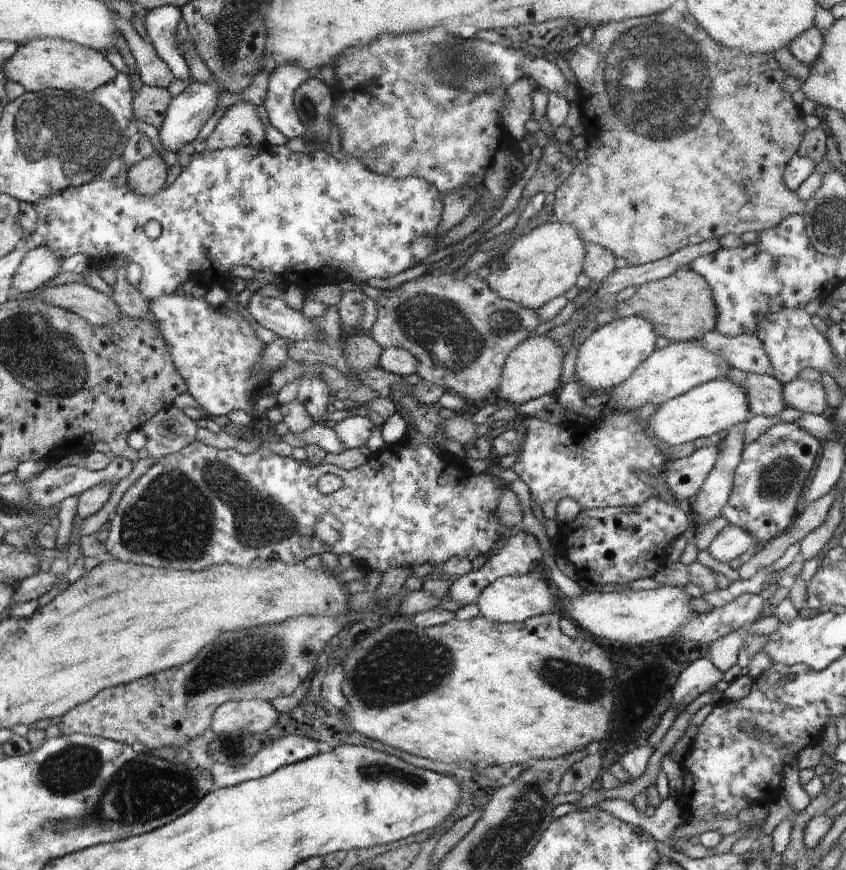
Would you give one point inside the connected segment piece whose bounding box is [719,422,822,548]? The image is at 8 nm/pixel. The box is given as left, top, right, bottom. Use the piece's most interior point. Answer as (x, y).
(768, 482)

